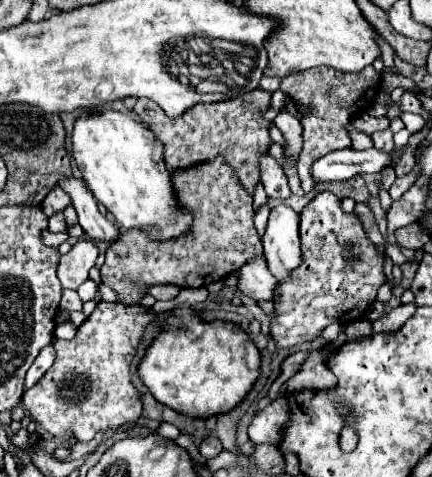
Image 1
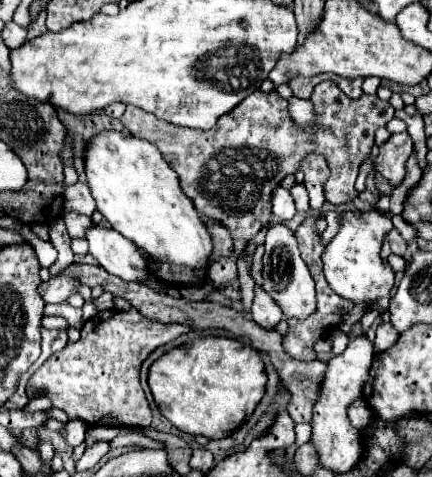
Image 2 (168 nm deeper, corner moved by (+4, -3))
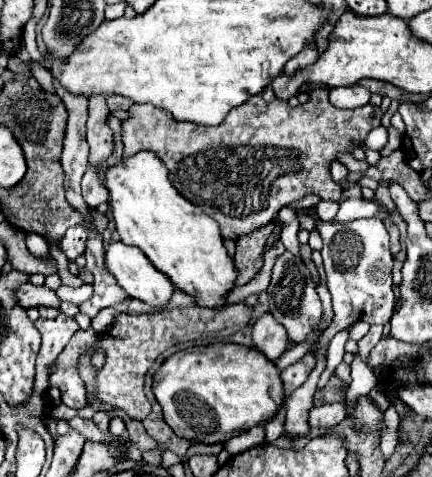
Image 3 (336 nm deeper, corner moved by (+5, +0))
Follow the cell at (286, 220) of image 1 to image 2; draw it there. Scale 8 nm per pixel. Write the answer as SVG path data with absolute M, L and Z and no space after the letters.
M274 225L266 233L266 253L264 253L264 285L262 289L276 301L286 319L306 319L316 311L316 291L314 279L300 257L294 233L284 225Z

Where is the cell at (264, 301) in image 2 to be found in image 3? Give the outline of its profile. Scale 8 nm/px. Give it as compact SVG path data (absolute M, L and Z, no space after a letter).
M265 312L253 324L253 342L261 352L241 344L219 342L179 350L159 366L153 374L153 394L163 408L165 422L177 436L187 440L197 438L203 444L227 442L277 414L283 398L283 382L273 362L287 350L287 332L271 312Z

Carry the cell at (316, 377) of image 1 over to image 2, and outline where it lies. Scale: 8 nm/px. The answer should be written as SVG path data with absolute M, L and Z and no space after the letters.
M363 398L356 399L356 401L348 407L347 413L350 422L358 430L367 427L372 415L371 409L367 406Z

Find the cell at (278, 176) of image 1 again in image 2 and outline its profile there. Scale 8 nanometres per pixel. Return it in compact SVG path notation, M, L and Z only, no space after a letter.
M278 187L278 191L274 193L274 199L272 199L272 213L282 219L282 221L290 221L294 215L296 215L296 207L294 207L294 201L292 201L292 195Z

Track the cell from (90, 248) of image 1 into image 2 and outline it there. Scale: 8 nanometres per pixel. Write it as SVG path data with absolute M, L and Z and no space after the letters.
M56 275L50 281L38 285L38 295L44 299L44 303L64 303L68 295L76 293L76 287L80 287L76 279L66 275Z

